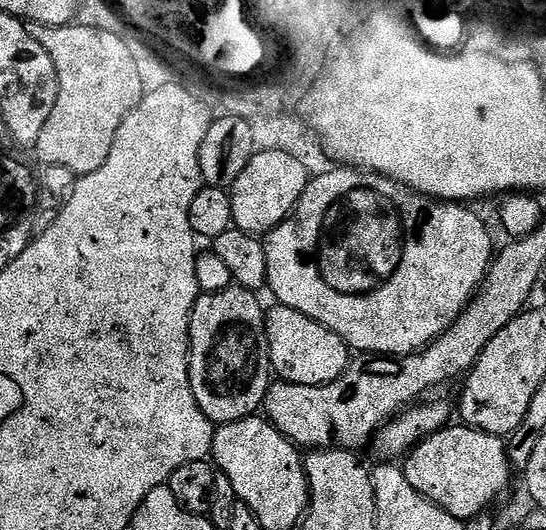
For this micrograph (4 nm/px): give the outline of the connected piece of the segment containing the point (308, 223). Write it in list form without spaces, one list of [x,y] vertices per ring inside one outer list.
[[[358,167],[334,168],[336,171],[327,171],[310,180],[301,193],[297,205],[291,210],[287,220],[267,232],[263,239],[265,261],[267,262],[267,287],[275,294],[274,302],[280,307],[297,309],[297,313],[305,313],[313,321],[325,325],[337,337],[347,342],[348,348],[355,353],[366,353],[371,357],[402,357],[413,355],[428,347],[435,339],[439,339],[461,317],[461,313],[471,304],[487,270],[491,267],[493,247],[491,251],[491,235],[487,227],[470,211],[470,206],[459,201],[440,201],[429,199],[426,195],[418,195],[408,187],[402,187],[397,181],[379,175],[375,171],[361,171]]]

